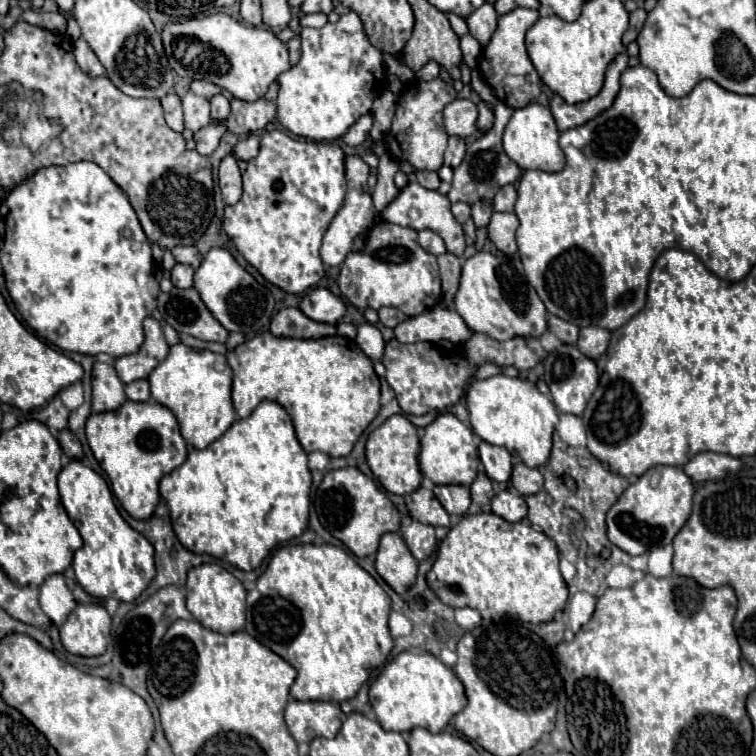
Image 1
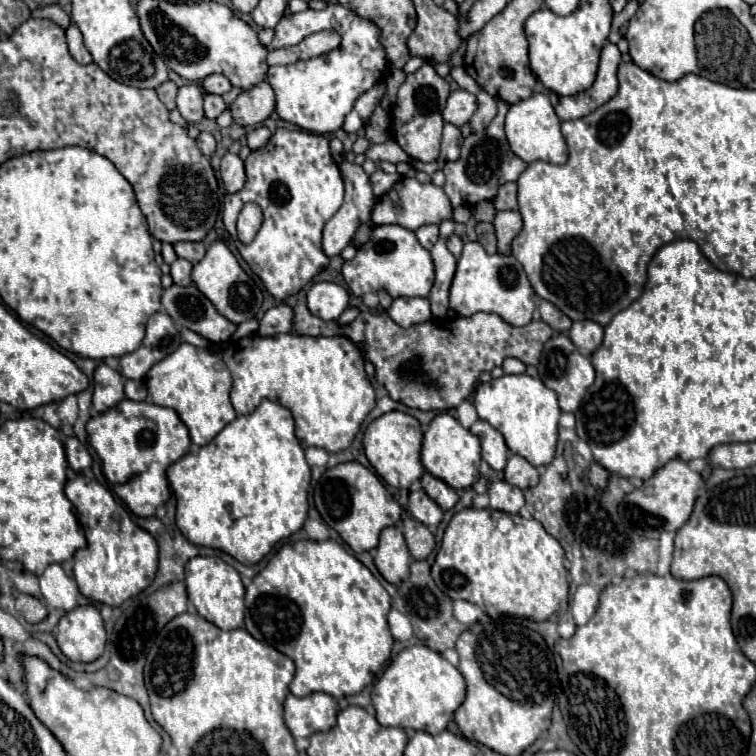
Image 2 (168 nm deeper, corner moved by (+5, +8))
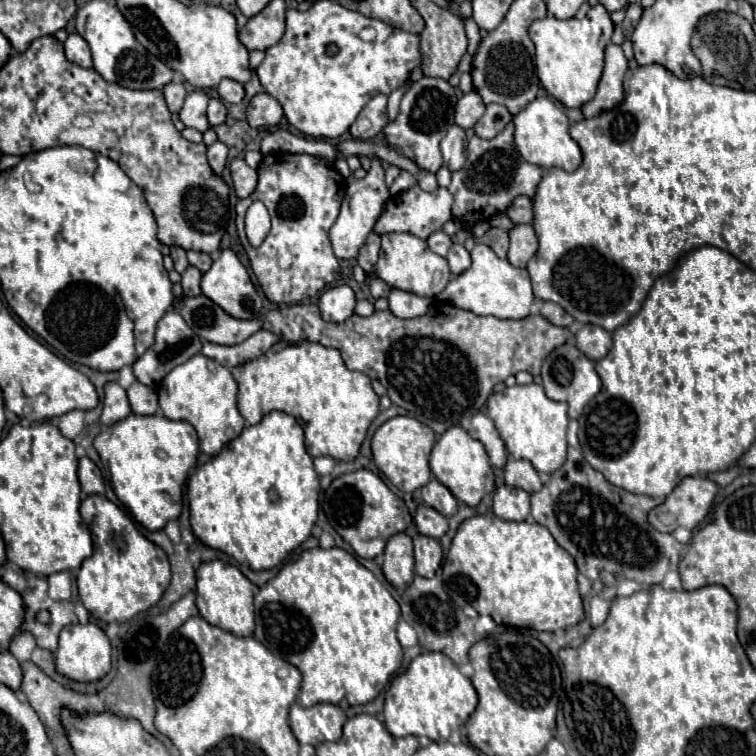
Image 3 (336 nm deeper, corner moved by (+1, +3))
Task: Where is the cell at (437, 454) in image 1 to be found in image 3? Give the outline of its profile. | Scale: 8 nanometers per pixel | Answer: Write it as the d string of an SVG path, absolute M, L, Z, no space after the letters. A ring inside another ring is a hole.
M460 425L450 427L440 441L434 445L432 449L432 457L430 457L430 469L434 473L434 477L444 483L452 495L466 503L468 507L476 507L484 495L490 495L496 485L494 485L494 471L492 465L488 461L488 455L484 451L484 445L476 439L472 439Z

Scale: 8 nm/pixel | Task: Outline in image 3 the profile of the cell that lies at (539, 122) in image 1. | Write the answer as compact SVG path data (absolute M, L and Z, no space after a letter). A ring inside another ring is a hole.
M536 97L524 111L520 111L514 117L514 125L516 125L516 133L514 133L516 147L528 163L538 165L542 169L560 167L564 171L576 171L580 167L582 151L568 133L570 129L568 117L550 97Z

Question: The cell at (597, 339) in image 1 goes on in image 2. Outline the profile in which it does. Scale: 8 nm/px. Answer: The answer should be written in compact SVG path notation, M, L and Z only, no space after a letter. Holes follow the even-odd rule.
M582 320L582 322L574 322L568 334L574 342L574 346L580 350L580 354L590 356L602 342L604 338L604 328L592 320Z

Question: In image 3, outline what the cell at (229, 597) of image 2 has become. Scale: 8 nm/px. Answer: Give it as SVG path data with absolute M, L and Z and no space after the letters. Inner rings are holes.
M222 561L202 563L198 569L198 589L196 589L196 605L200 615L236 637L250 637L254 633L254 601L252 601L252 583L242 575L242 571L234 565L224 565Z

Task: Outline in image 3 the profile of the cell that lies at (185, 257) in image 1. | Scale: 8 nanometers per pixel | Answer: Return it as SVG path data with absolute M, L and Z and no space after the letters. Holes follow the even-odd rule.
M188 251L188 261L190 261L190 265L192 265L192 267L198 267L202 273L204 273L204 271L208 271L208 269L210 269L210 265L212 265L210 255L200 253L200 251Z

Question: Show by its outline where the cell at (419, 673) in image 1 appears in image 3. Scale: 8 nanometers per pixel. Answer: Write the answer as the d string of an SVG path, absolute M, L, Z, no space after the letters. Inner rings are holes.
M420 653L406 673L398 675L386 691L384 723L394 737L428 737L446 741L452 731L462 727L478 705L478 693L472 681L462 675L456 663L444 653Z

